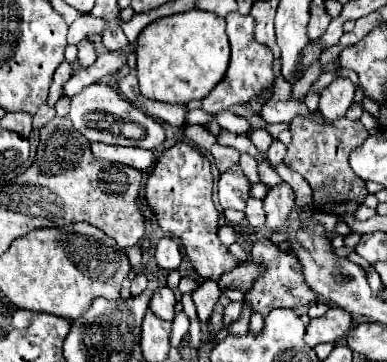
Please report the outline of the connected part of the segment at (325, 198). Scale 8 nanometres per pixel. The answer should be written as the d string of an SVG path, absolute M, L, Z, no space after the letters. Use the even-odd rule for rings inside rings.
M296 116L292 120L292 142L288 146L284 164L298 172L314 190L314 208L320 208L324 212L344 216L348 226L354 226L354 210L362 204L368 190L362 178L354 174L354 170L348 164L348 156L354 148L362 146L362 142L368 138L368 130L362 126L360 120L348 120L338 118L338 122L316 122L310 118Z

